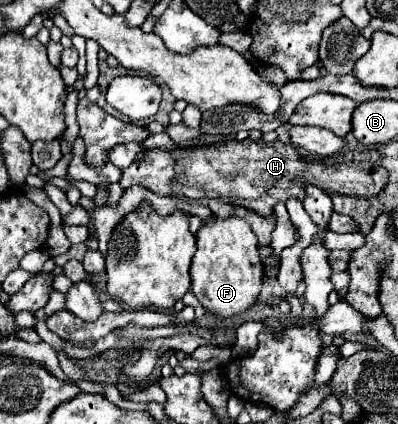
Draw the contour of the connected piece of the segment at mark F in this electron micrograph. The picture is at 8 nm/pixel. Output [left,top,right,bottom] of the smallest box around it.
[191,217,263,317]

